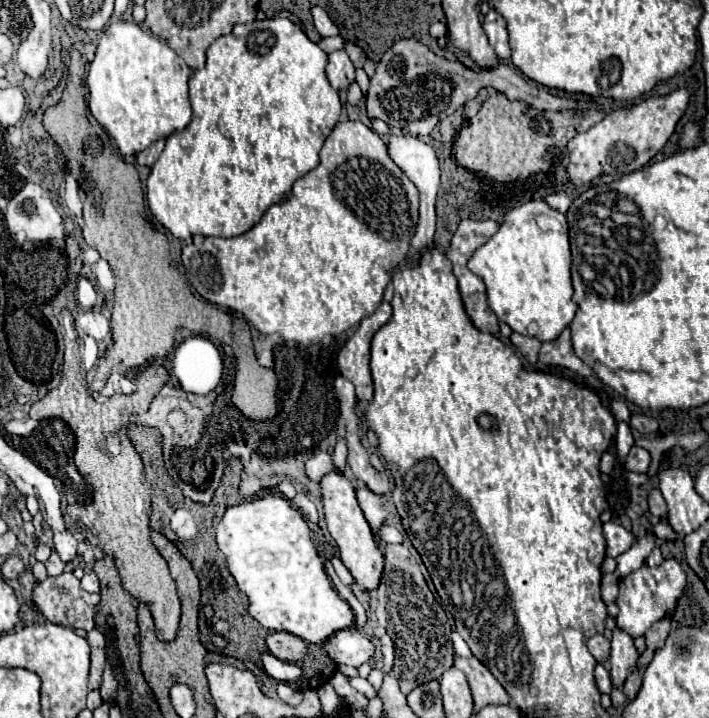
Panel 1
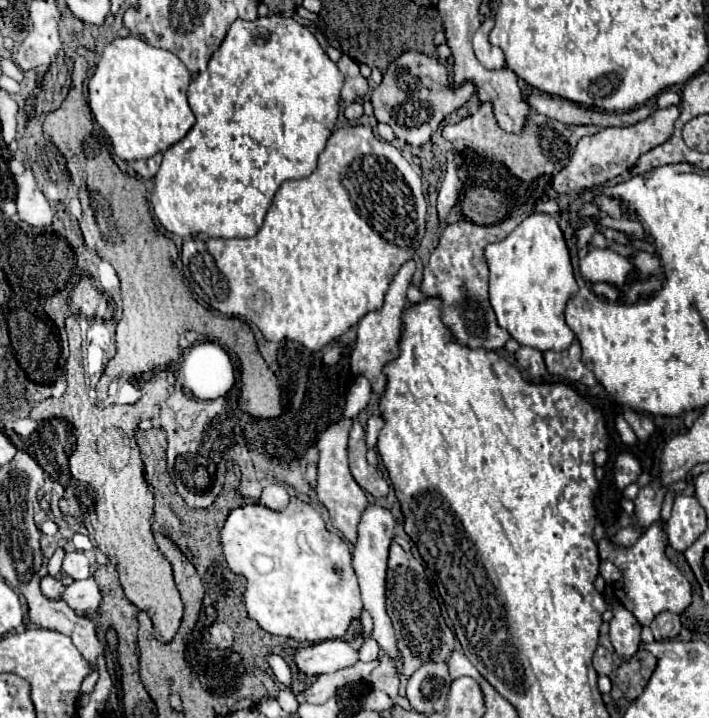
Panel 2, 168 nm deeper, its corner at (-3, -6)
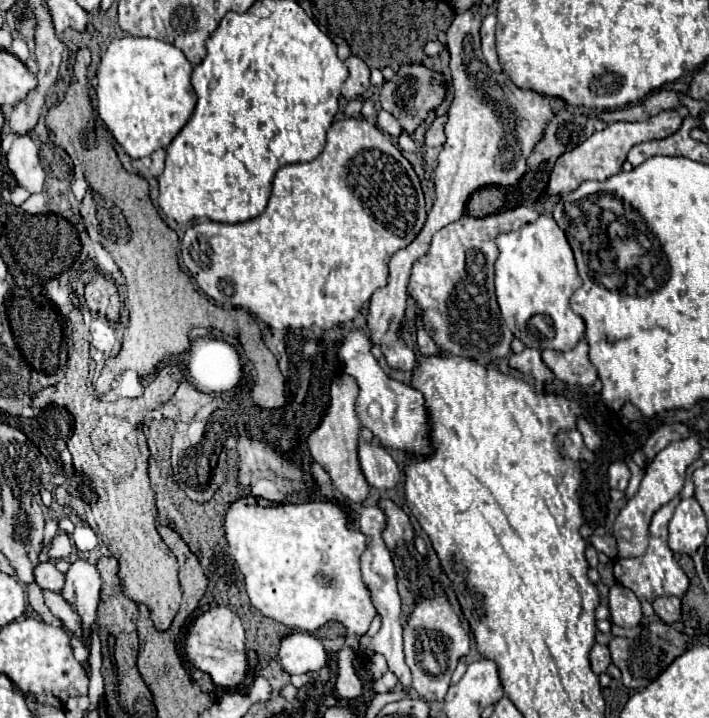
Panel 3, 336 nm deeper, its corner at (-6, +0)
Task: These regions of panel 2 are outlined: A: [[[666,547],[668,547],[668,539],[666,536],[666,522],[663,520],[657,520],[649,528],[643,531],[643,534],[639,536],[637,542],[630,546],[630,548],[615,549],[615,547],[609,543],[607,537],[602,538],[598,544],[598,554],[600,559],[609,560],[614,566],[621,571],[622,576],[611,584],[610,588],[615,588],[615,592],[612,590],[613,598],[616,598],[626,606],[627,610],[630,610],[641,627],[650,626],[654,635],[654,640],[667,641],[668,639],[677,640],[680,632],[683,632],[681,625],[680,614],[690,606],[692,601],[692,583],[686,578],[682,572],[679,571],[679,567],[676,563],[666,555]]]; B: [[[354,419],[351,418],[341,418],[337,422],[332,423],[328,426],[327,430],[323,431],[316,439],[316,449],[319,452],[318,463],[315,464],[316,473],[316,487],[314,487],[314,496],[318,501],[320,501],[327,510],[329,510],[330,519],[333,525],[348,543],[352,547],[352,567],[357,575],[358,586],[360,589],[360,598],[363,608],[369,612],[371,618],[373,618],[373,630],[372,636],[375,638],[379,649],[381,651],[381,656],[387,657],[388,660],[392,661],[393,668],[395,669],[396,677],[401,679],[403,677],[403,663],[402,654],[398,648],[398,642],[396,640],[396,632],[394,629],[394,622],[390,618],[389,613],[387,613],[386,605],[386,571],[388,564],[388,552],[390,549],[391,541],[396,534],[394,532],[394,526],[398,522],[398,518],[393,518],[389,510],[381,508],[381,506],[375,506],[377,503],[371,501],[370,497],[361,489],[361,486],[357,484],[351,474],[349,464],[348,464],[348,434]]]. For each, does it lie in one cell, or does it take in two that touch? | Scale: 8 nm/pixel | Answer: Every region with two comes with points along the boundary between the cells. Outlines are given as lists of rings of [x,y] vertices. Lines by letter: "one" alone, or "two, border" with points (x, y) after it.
A: two, border (679, 614), (673, 610), (660, 611), (650, 621), (650, 625)
B: two, border (371, 501), (361, 514), (360, 520), (356, 525), (355, 541), (351, 544)

